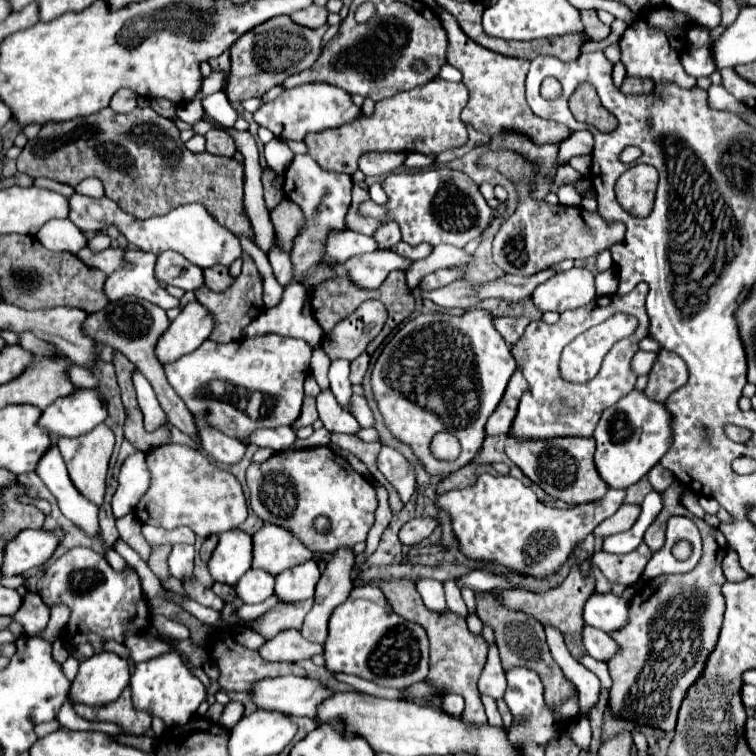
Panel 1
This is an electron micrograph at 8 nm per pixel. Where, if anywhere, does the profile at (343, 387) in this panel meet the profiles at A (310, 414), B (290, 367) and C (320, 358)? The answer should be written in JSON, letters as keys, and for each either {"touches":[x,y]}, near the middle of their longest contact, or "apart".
{"A":"apart","B":"apart","C":{"touches":[327,373]}}

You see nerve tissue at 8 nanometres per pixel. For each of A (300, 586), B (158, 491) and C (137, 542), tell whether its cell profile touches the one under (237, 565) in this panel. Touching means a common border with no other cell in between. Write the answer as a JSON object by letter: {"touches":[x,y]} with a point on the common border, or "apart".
{"A":"apart","B":{"touches":[230,529]},"C":"apart"}

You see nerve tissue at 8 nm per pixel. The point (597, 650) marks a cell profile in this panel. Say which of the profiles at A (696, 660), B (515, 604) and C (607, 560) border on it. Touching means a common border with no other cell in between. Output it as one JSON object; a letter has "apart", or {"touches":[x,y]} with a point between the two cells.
{"A":{"touches":[617,643]},"B":{"touches":[583,640]},"C":"apart"}

